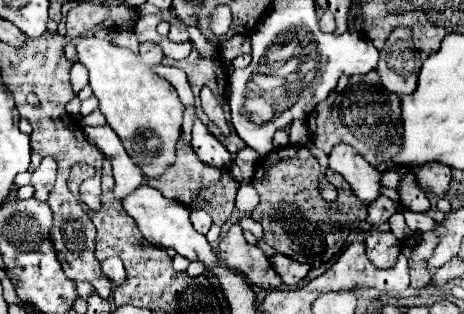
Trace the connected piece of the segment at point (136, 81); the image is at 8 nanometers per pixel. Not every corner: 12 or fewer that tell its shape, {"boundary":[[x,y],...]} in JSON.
{"boundary":[[78,40],[100,112],[146,180],[174,164],[184,104],[134,54]]}

